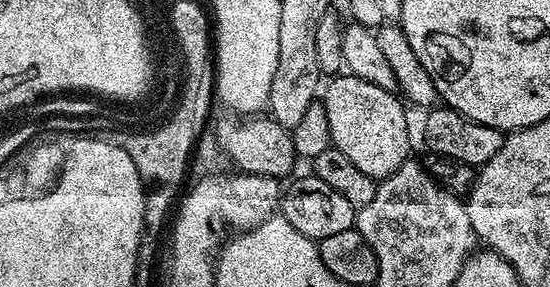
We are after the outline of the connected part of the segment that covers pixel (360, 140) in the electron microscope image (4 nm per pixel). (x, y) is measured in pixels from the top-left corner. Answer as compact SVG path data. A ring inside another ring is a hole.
M346 72L332 77L328 82L331 83L328 86L326 83L322 91L321 104L325 108L325 116L329 116L332 147L345 152L346 158L357 168L361 168L361 172L365 172L365 176L370 178L382 180L388 178L393 172L397 172L397 168L401 168L401 164L408 161L410 154L407 153L411 150L411 134L407 131L407 114L403 111L404 103L392 91L377 88L377 84L369 84L369 80L361 80Z

